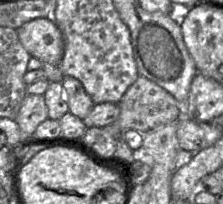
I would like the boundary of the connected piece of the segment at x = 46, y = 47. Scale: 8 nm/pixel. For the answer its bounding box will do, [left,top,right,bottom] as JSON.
[16,18,64,66]

